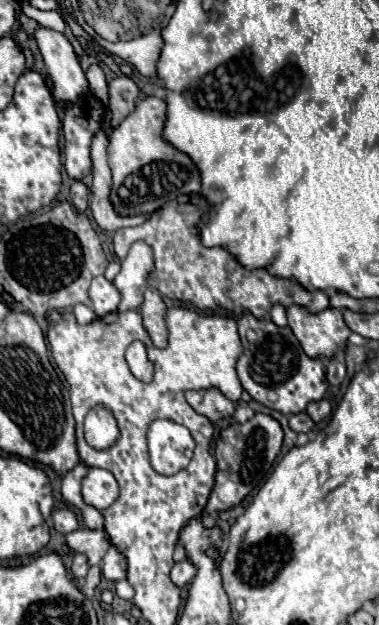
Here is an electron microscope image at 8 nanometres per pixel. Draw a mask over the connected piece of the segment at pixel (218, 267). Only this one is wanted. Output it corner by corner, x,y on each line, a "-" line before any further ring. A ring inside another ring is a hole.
180,195
154,211
152,217
146,219
142,225
118,229
114,235
114,251
118,259
124,259
134,241
148,243
154,249
156,259
156,271
150,275
152,285
162,295
190,303
196,309
224,309
232,315
240,315
244,309
250,309
256,317
264,317
274,303
282,303
284,307
292,303
306,305
312,313
330,307
326,291
308,291
298,281
270,275
266,269
248,271
228,249
204,247
198,237
198,223
208,211
210,203
202,195

